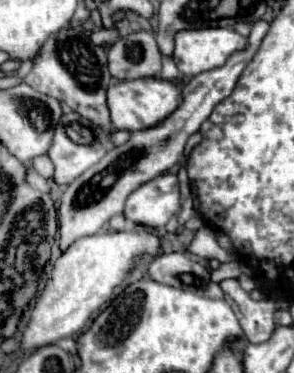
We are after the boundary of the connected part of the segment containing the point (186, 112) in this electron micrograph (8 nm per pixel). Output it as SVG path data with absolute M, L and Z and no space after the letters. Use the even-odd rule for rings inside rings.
M264 19L252 23L250 35L248 35L248 47L232 53L220 69L204 71L204 73L192 77L186 83L186 87L182 89L180 107L166 121L162 121L160 125L156 125L152 129L132 133L132 137L126 145L114 147L110 153L106 153L106 157L102 157L100 163L92 165L88 171L84 171L78 179L74 179L68 185L68 189L62 195L60 207L58 207L58 219L60 219L58 231L60 231L60 249L62 251L66 251L80 237L100 233L104 223L108 223L110 217L124 211L124 203L134 189L138 189L140 185L144 185L146 181L150 181L154 177L160 177L162 173L168 173L180 161L188 137L194 135L200 129L200 125L210 117L212 109L232 93L240 73L244 71L244 67L252 61L254 53L258 51L268 27L270 25Z

